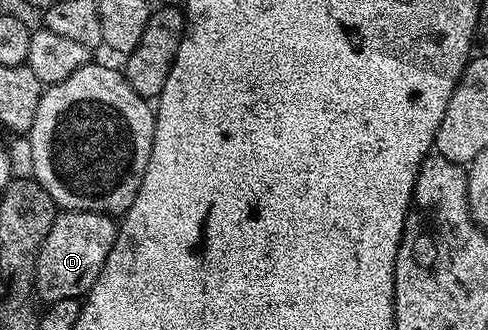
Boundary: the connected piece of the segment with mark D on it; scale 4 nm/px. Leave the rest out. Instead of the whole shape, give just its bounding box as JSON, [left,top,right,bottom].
[34,210,118,305]

